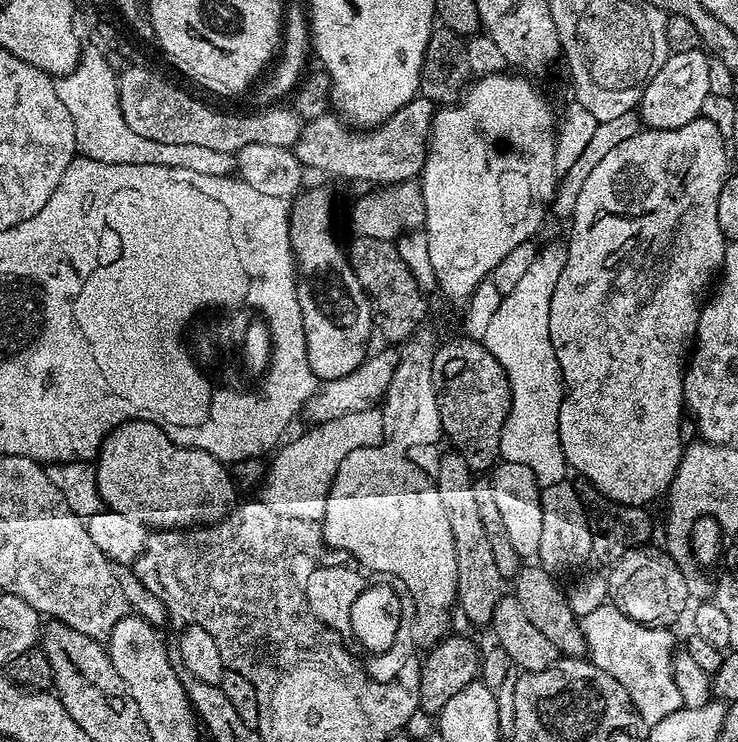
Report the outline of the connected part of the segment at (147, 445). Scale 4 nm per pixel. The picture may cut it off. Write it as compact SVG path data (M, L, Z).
M128 420L117 426L104 439L94 465L103 503L113 512L126 514L128 520L142 522L149 530L217 524L238 500L237 481L221 461L206 450L175 444L162 429L145 420Z

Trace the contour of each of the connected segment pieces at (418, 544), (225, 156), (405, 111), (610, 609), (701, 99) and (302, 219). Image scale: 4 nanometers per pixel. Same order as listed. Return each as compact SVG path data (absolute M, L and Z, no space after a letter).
M388 446L351 451L342 459L329 488L322 531L329 546L353 556L361 569L400 572L400 577L408 576L408 584L416 584L420 576L428 580L428 572L432 572L432 641L437 644L444 639L450 628L450 613L458 604L458 562L454 558L454 538L450 534L450 520L442 507L442 494L435 479L423 472L415 461L409 460L403 451Z
M85 47L80 54L78 66L74 66L72 72L68 72L65 76L56 80L56 93L58 98L62 98L62 106L66 106L66 110L70 110L70 118L74 122L74 138L76 139L76 147L80 156L89 156L92 160L98 162L106 162L107 164L153 164L154 166L182 166L182 170L195 170L198 174L210 174L211 176L231 176L236 172L236 157L233 153L223 152L222 150L209 150L207 146L186 146L185 144L175 144L174 142L154 142L150 138L142 138L142 134L134 134L134 130L130 130L130 126L126 126L126 118L122 118L122 106L120 105L120 78L117 69L112 69L112 64L99 52L96 48Z
M417 95L406 107L392 114L386 122L371 129L361 130L348 127L341 117L335 113L327 112L318 118L305 121L301 125L299 138L296 139L292 149L300 164L303 164L307 169L314 168L348 180L370 182L368 184L374 186L398 184L408 180L415 181L424 171L427 138L431 135L432 118L435 113L436 105L433 101L421 95Z
M609 602L586 614L580 621L580 629L584 631L587 655L592 664L598 666L598 670L606 670L610 678L618 678L618 682L622 682L645 725L662 722L662 718L684 707L672 669L677 651L676 640L668 628L654 628L634 622Z
M695 48L685 52L673 52L667 62L650 78L638 105L638 120L645 129L674 130L686 126L686 122L697 119L704 103L712 96L710 68L712 60L707 51Z
M320 188L301 191L291 205L290 238L292 252L296 256L296 289L298 306L302 306L302 326L306 334L306 358L310 358L310 370L314 370L317 381L342 378L353 372L369 355L368 339L374 336L372 301L364 293L362 282L358 282L356 271L348 261L345 245L336 241L332 233L332 200Z

